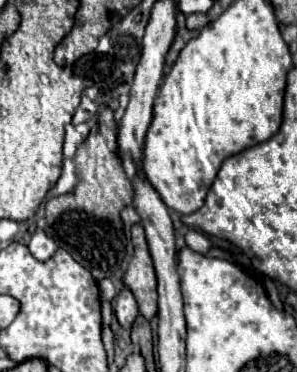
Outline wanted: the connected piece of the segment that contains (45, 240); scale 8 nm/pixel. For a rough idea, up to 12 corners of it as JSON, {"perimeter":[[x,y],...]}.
{"perimeter":[[41,229],[27,247],[37,261],[47,261],[57,251]]}

